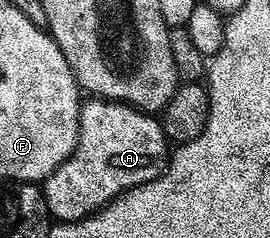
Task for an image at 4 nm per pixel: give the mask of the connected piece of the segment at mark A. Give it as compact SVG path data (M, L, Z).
M96 97L87 101L82 103L79 112L79 143L75 146L75 151L41 186L44 196L47 197L51 217L59 222L77 222L81 218L98 214L104 206L127 190L144 186L154 178L162 178L169 161L169 139L164 134L162 121L158 117L144 114L134 106L124 106L122 102L109 102Z

